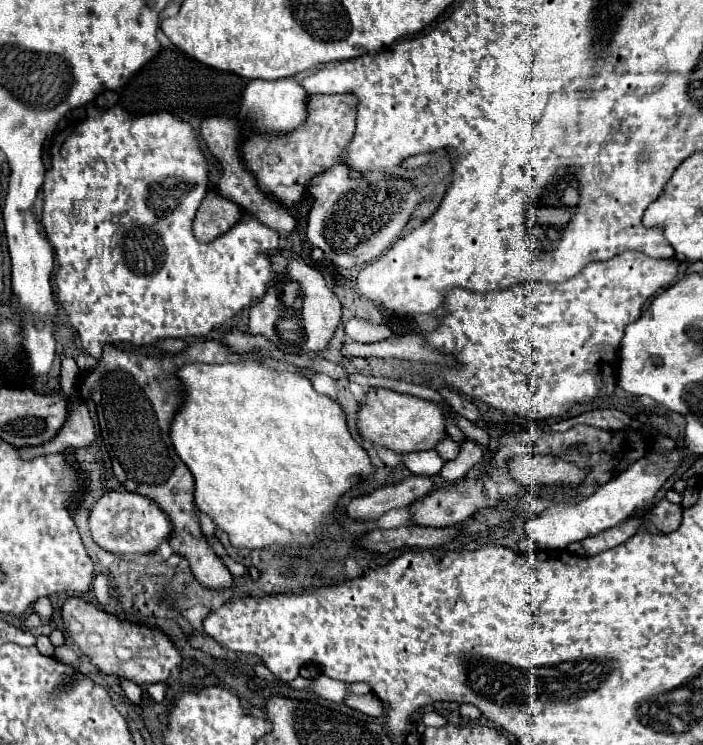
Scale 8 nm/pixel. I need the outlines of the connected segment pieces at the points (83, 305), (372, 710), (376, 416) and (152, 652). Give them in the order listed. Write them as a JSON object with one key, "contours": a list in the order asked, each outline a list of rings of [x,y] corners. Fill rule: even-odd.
{"contours":[[[[94,103],[86,105],[86,115],[80,123],[70,125],[56,131],[52,137],[52,167],[46,171],[44,187],[44,215],[42,215],[42,225],[46,229],[46,235],[56,251],[56,261],[58,269],[54,273],[54,281],[58,287],[56,299],[62,305],[62,309],[68,315],[68,321],[76,329],[80,337],[82,351],[86,355],[92,355],[94,359],[100,359],[104,343],[130,343],[138,347],[154,345],[160,339],[166,337],[204,337],[214,329],[216,325],[222,325],[226,319],[232,319],[238,311],[248,307],[250,303],[256,303],[264,293],[268,283],[274,277],[274,271],[270,269],[270,251],[276,251],[280,245],[280,235],[266,225],[258,223],[254,215],[244,215],[240,223],[236,223],[228,233],[222,237],[214,239],[210,245],[202,245],[194,239],[192,235],[192,221],[198,209],[198,203],[204,199],[208,193],[208,163],[206,157],[200,149],[198,135],[190,129],[190,125],[172,113],[160,111],[160,113],[148,113],[148,115],[138,115],[134,117],[128,113],[124,107],[114,105],[110,109],[98,109]]],[[[346,693],[344,705],[350,705],[350,709],[356,709],[356,711],[360,711],[364,715],[370,715],[370,717],[380,717],[382,715],[382,703],[378,701],[378,697],[374,697],[374,693],[368,693],[368,695]]],[[[368,389],[366,399],[358,403],[358,435],[364,441],[372,441],[396,453],[412,453],[434,449],[440,439],[446,435],[446,419],[444,411],[426,399],[396,393],[390,389]]],[[[72,597],[64,603],[64,625],[74,643],[92,659],[92,663],[112,677],[124,677],[134,683],[160,683],[170,677],[170,671],[182,663],[182,655],[172,641],[154,627],[142,627],[128,621],[118,621],[108,613],[98,611],[82,597]]]]}

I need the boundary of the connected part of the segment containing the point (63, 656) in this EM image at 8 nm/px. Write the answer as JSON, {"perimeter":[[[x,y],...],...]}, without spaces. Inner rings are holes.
{"perimeter":[[[58,647],[54,657],[58,661],[62,661],[62,663],[68,663],[68,665],[76,665],[78,663],[78,653],[74,649],[70,649],[70,647]]]}

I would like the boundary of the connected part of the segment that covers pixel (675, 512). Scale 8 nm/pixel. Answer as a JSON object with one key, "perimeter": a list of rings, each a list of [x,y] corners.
{"perimeter":[[[660,499],[660,501],[656,501],[650,507],[646,519],[658,531],[670,533],[670,531],[676,531],[680,527],[680,523],[682,523],[682,511],[684,511],[682,505],[676,505],[676,503],[670,503],[666,499]]]}

